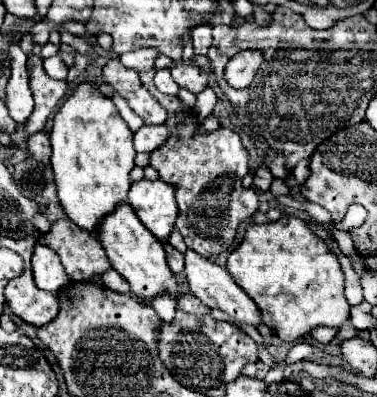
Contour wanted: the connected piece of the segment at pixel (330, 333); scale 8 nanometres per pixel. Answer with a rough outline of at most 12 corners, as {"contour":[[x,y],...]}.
{"contour":[[312,328],[310,336],[328,344],[336,336],[336,328]]}

